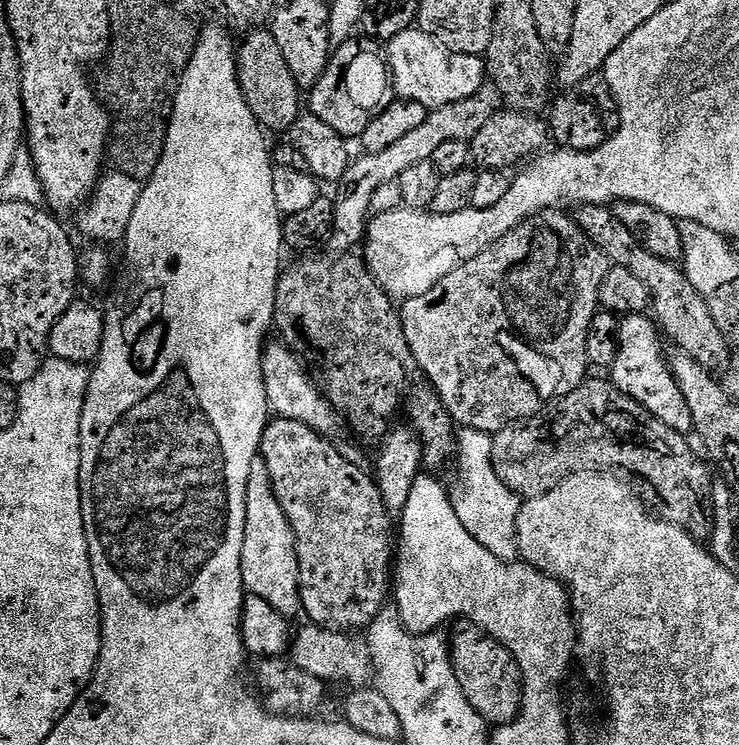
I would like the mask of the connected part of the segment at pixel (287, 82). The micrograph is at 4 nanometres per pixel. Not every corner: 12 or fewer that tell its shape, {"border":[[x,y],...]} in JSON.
{"border":[[271,31],[239,45],[236,73],[261,128],[291,133],[302,89]]}

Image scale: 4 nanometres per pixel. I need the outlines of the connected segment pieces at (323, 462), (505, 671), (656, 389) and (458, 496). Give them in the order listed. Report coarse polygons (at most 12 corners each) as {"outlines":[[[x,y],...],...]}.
{"outlines":[[[276,418],[259,459],[296,535],[300,606],[385,611],[394,520],[375,479]],[[457,619],[452,665],[489,726],[524,703],[524,674],[506,646]],[[657,321],[618,324],[611,383],[670,430],[691,433],[690,406]],[[460,428],[452,505],[470,536],[515,563],[521,497],[493,435]]]}

